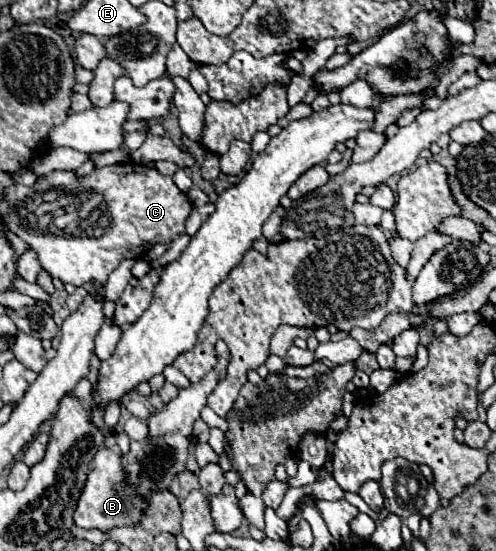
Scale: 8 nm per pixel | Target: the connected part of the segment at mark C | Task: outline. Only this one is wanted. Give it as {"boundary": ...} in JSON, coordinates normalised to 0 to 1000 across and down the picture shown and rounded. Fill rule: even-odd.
{"boundary":[[[216,299],[192,307],[171,325],[155,325],[143,310],[107,310],[75,328],[67,343],[75,350],[91,350],[91,343],[139,343],[139,350],[188,343],[196,358],[212,365],[204,416],[188,416],[188,423],[171,423],[171,430],[99,430],[99,423],[87,426],[71,416],[50,416],[50,441],[75,456],[83,485],[107,503],[119,503],[127,514],[143,514],[151,521],[188,510],[212,517],[220,495],[248,470],[288,470],[300,448],[317,441],[345,441],[373,423],[373,401],[389,379],[381,358],[361,347],[345,321],[325,318],[317,307],[296,299]]]}

